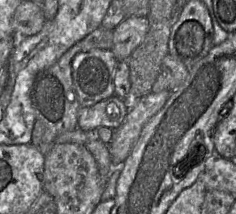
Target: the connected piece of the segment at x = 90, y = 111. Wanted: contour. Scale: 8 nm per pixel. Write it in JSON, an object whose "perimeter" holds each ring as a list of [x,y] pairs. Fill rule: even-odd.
{"perimeter":[[[112,96],[79,111],[77,127],[84,131],[95,131],[100,127],[116,130],[124,122],[131,103],[118,96]]]}

